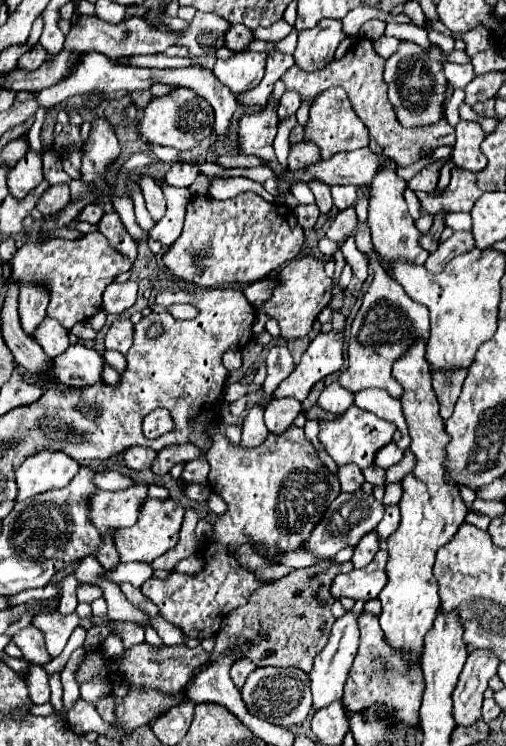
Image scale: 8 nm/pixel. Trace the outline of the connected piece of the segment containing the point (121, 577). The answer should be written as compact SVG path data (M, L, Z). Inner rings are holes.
M122 563L114 571L108 571L108 577L112 581L116 583L128 581L134 587L142 587L142 583L150 579L150 575L152 575L152 567L148 563Z

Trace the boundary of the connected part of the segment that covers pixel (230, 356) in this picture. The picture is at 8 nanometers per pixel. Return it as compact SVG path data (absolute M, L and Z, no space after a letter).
M228 349L228 351L222 355L222 363L224 363L224 367L226 367L228 371L238 369L238 367L242 365L242 355L240 355L240 351Z

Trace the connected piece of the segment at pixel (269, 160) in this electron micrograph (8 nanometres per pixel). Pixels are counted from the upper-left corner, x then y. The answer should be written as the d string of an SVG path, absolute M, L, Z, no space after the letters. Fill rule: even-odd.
M274 97L268 99L266 107L258 113L246 113L238 121L238 155L256 155L270 167L276 175L282 173L282 165L274 155L272 141L276 137L278 125L278 101Z

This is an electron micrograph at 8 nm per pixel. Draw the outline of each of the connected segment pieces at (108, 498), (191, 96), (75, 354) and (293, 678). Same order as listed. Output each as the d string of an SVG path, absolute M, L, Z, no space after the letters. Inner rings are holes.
M134 485L122 491L100 491L88 497L90 521L96 525L100 537L108 529L128 527L136 523L140 513L140 501L146 497L146 485Z
M180 87L164 97L154 97L146 109L144 115L138 123L138 131L142 141L152 143L152 145L164 145L164 147L174 147L178 151L186 151L196 147L200 141L210 137L214 127L214 117L212 117L212 107L208 101L204 101L200 95L192 93L188 87Z
M76 343L52 359L50 373L56 381L68 387L86 387L102 383L102 363L104 359L100 353Z
M260 667L250 673L246 685L242 687L242 701L250 715L260 717L268 723L292 727L300 725L312 707L312 693L310 693L310 679L300 669L278 669L278 667Z

